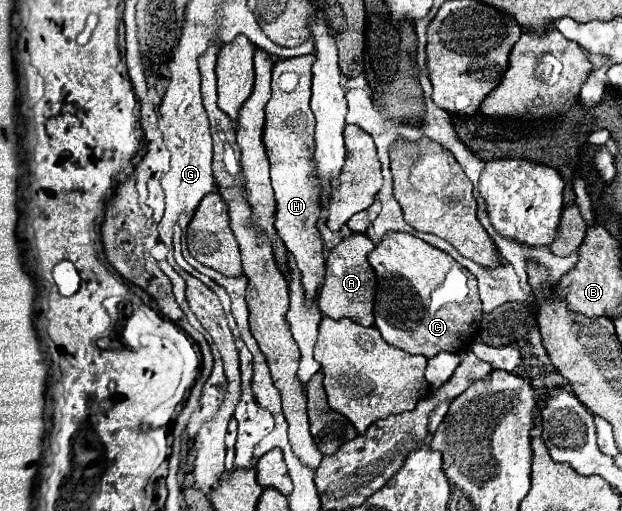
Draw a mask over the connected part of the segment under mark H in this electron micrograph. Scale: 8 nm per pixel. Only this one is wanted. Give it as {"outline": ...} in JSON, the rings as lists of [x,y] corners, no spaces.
{"outline":[[[314,55],[280,59],[272,69],[272,97],[266,105],[264,145],[270,157],[270,177],[276,199],[276,231],[290,255],[294,255],[300,271],[306,297],[316,295],[324,279],[322,239],[316,229],[320,215],[316,179],[312,177],[312,149],[314,149],[314,117],[310,109],[310,81]]]}

